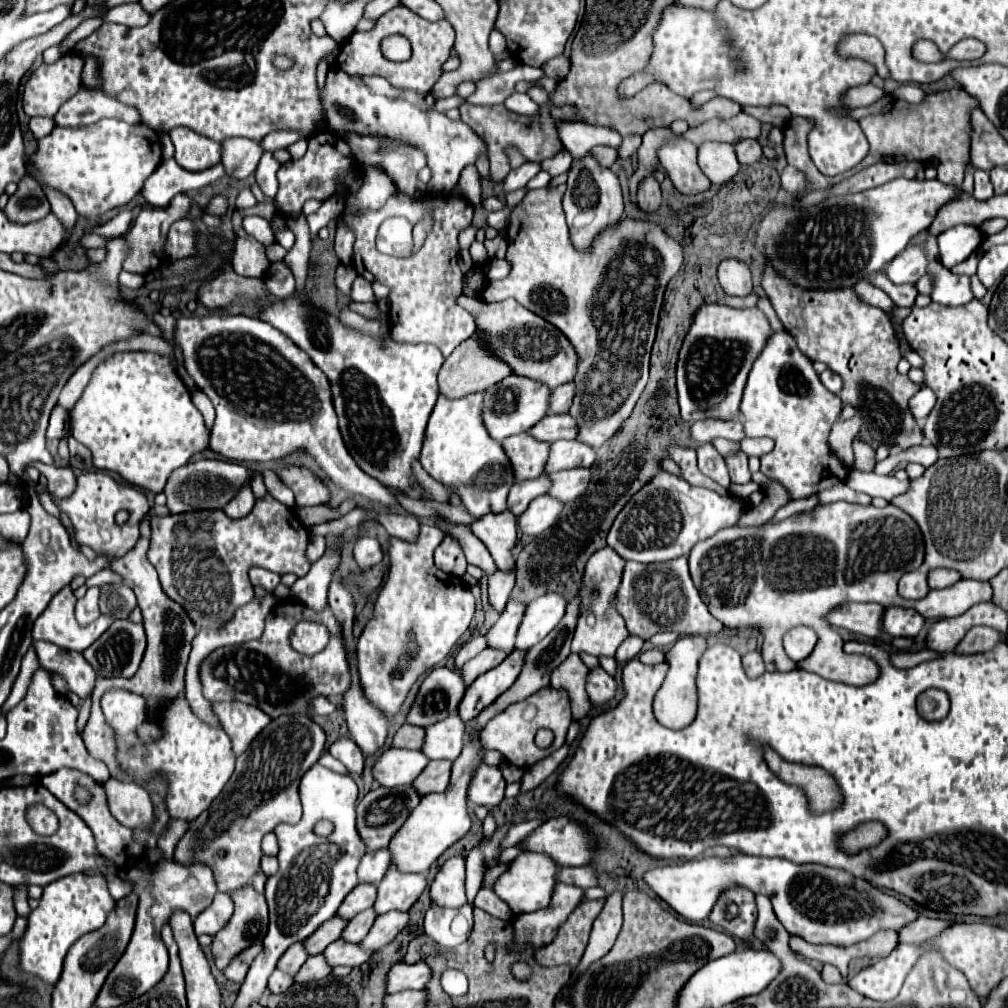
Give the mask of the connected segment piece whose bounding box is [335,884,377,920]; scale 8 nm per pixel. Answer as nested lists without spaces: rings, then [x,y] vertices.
[[[361,884],[355,886],[355,890],[351,890],[351,894],[347,894],[347,898],[343,900],[343,906],[339,906],[339,918],[353,918],[355,914],[363,912],[365,908],[371,908],[377,896],[377,888],[373,884]]]

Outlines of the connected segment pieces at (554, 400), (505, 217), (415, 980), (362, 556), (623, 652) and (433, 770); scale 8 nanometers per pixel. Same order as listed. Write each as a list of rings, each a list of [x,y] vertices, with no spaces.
[[[573,382],[555,388],[551,392],[551,410],[549,410],[549,414],[563,414],[563,412],[567,412],[571,402],[573,402],[573,394],[575,394],[575,384]]]
[[[505,206],[505,208],[499,210],[499,212],[491,212],[491,214],[487,216],[487,224],[493,226],[493,228],[497,228],[497,230],[507,228],[507,224],[509,224],[509,212],[511,212],[509,206]]]
[[[425,962],[417,964],[393,964],[387,974],[387,992],[401,992],[401,990],[421,990],[431,978],[431,970]]]
[[[359,538],[355,542],[355,562],[361,570],[369,570],[373,564],[379,564],[383,560],[381,546],[375,538]]]
[[[629,634],[629,636],[625,638],[625,642],[619,646],[619,650],[617,650],[617,654],[615,654],[615,660],[619,660],[619,662],[629,662],[629,660],[637,658],[639,652],[641,652],[641,648],[643,648],[643,644],[645,644],[645,640],[635,638],[633,634]]]
[[[449,760],[429,762],[429,766],[425,766],[423,772],[415,778],[413,786],[415,786],[415,790],[419,790],[421,796],[431,794],[431,792],[443,792],[449,784],[449,774],[451,774]]]

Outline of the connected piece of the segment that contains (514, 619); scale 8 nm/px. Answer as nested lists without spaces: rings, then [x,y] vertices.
[[[513,600],[507,602],[497,624],[485,634],[489,648],[503,650],[507,656],[511,654],[513,644],[515,644],[515,632],[523,618],[523,610],[525,610],[525,606],[521,602],[513,602]]]

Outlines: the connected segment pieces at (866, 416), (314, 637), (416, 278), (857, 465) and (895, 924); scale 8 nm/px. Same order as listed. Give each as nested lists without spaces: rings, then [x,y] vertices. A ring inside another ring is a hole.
[[[763,266],[763,278],[761,286],[765,294],[771,298],[773,308],[783,322],[785,330],[797,340],[799,350],[809,356],[811,360],[825,362],[833,372],[837,372],[843,378],[843,390],[839,398],[843,404],[851,404],[859,410],[861,418],[865,420],[871,440],[877,444],[895,444],[897,448],[905,450],[909,446],[921,444],[923,442],[923,432],[917,426],[915,418],[909,412],[909,398],[919,392],[919,386],[913,384],[907,376],[901,376],[897,372],[897,362],[901,360],[899,352],[899,342],[895,340],[895,330],[891,320],[881,308],[875,308],[871,304],[865,304],[859,300],[855,290],[799,290],[797,286],[791,286],[783,274],[775,274],[771,266]]]
[[[301,622],[291,634],[291,644],[303,654],[317,654],[327,646],[329,632],[325,626],[315,622]]]
[[[397,192],[379,212],[365,212],[361,216],[347,218],[357,236],[353,248],[353,266],[357,274],[367,278],[369,282],[375,280],[391,288],[389,330],[395,342],[435,344],[447,358],[451,350],[455,350],[455,346],[465,342],[465,338],[471,338],[471,334],[475,332],[473,316],[455,302],[455,298],[461,296],[463,282],[463,274],[457,264],[457,236],[461,230],[471,226],[473,206],[467,200],[433,200],[433,230],[427,236],[423,248],[413,258],[387,258],[375,248],[375,232],[385,218],[405,216],[409,222],[417,224],[423,216],[423,210],[425,208],[419,198]]]
[[[854,440],[852,443],[854,452],[854,468],[861,472],[872,472],[876,461],[874,459],[875,449],[870,444],[861,440]]]
[[[735,854],[731,862],[721,858],[697,858],[683,864],[659,866],[643,874],[645,884],[665,900],[679,916],[699,922],[705,920],[717,902],[717,896],[729,882],[737,882],[751,892],[767,894],[779,922],[793,934],[811,944],[851,946],[871,938],[879,930],[899,932],[903,926],[915,922],[919,912],[895,896],[883,894],[877,886],[863,878],[855,878],[839,868],[817,864],[795,864],[785,858],[763,858],[749,854]]]

